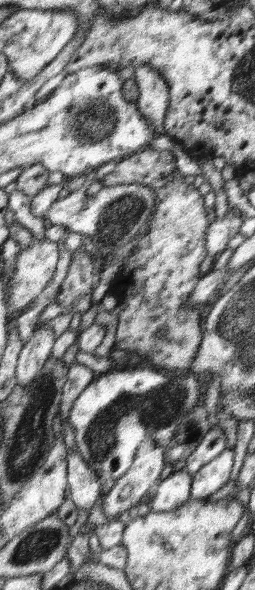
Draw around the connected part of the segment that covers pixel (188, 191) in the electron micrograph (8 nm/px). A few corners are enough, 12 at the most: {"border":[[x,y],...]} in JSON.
{"border":[[170,151],[100,181],[155,191],[146,234],[110,288],[113,349],[188,373],[202,341],[187,307],[208,211]]}

